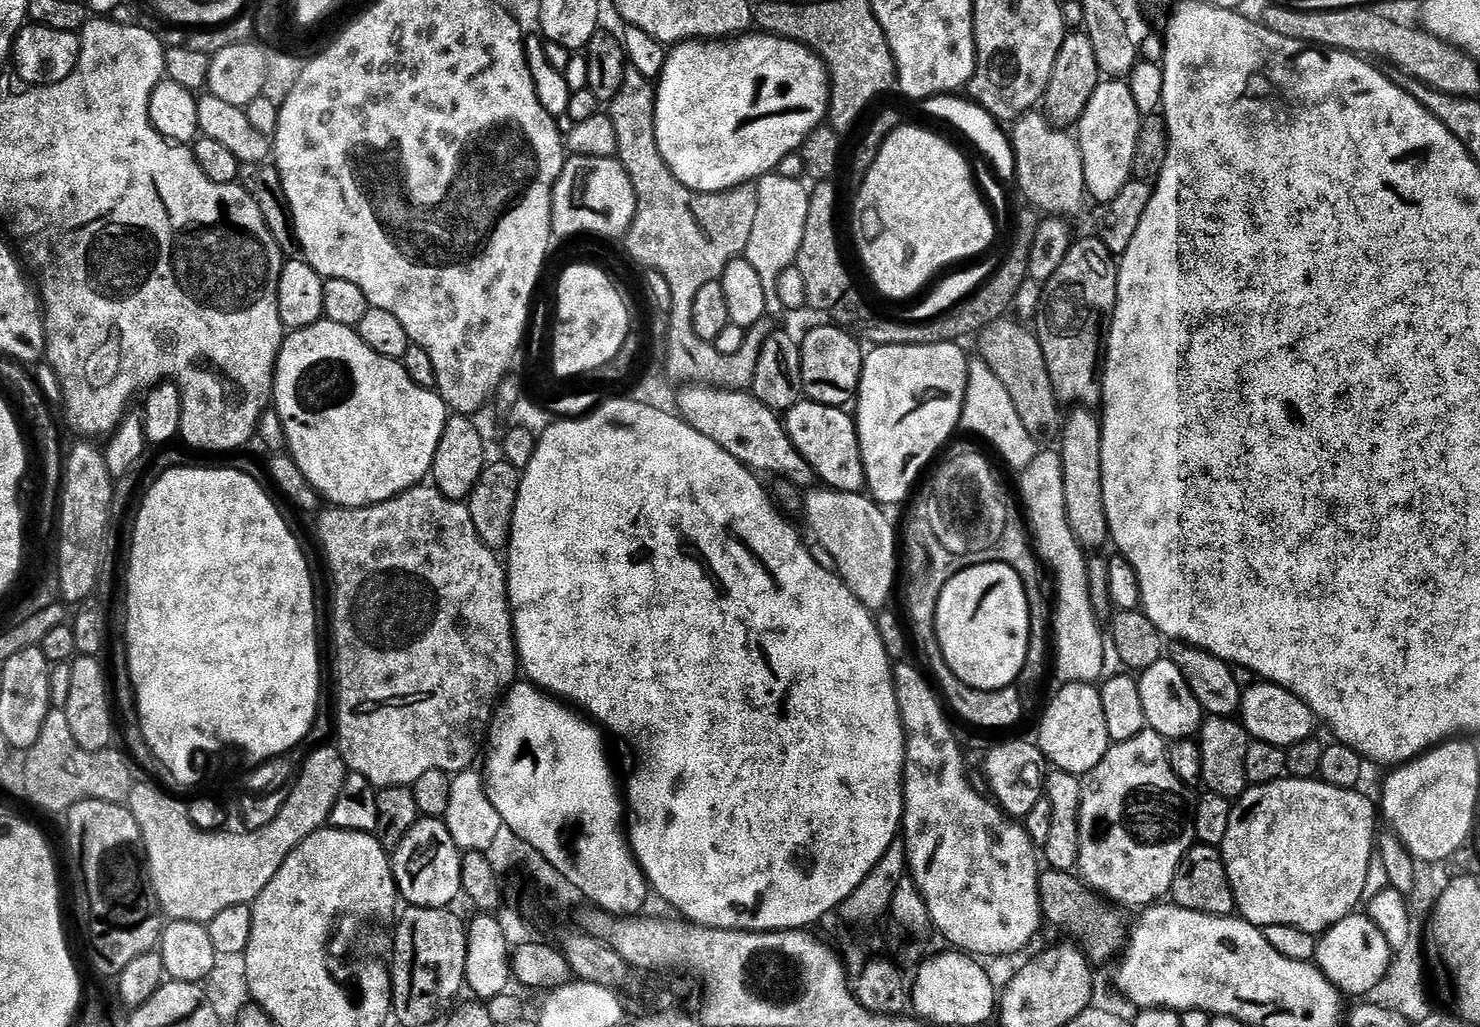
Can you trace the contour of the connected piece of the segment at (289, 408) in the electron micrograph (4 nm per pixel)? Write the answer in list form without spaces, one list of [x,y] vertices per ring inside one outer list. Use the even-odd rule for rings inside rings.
[[[321,318],[317,324],[311,324],[305,328],[297,328],[291,334],[285,335],[284,345],[280,347],[280,354],[276,359],[276,383],[274,385],[274,412],[280,415],[280,424],[284,427],[284,436],[288,439],[287,451],[298,462],[298,470],[306,474],[306,478],[312,483],[313,488],[329,505],[341,508],[365,508],[371,504],[381,504],[395,496],[401,496],[408,488],[415,488],[420,480],[432,471],[432,463],[436,457],[438,444],[442,438],[442,430],[446,426],[450,415],[450,409],[439,392],[431,388],[418,386],[406,374],[403,363],[390,358],[382,358],[382,354],[374,354],[366,342],[357,334],[355,328],[350,326],[338,326],[338,322],[330,322]]]

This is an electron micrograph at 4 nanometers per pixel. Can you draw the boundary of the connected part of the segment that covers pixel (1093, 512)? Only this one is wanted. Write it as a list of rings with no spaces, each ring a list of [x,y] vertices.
[[[1076,406],[1071,409],[1064,424],[1064,441],[1058,445],[1062,458],[1062,474],[1066,482],[1068,517],[1076,539],[1085,549],[1100,548],[1109,543],[1106,502],[1102,494],[1102,430],[1101,417],[1091,407]]]

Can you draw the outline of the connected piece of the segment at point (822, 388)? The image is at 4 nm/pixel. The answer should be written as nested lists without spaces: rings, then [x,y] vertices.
[[[825,322],[810,329],[804,340],[802,336],[799,341],[802,386],[807,399],[835,408],[844,408],[857,399],[866,352],[865,349],[860,349],[859,342],[851,334],[853,333],[847,327]]]

